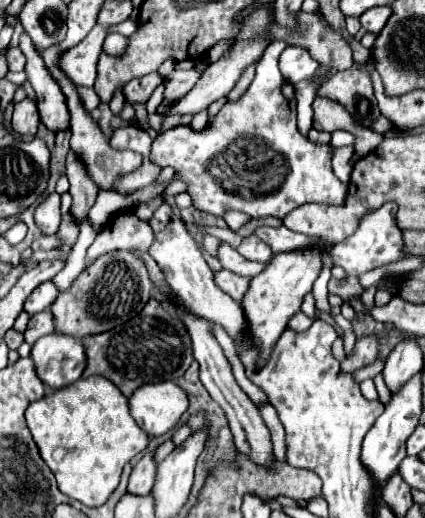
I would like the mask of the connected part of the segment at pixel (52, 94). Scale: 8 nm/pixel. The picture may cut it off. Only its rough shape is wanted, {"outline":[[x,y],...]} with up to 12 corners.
{"outline":[[28,34],[20,36],[28,82],[36,90],[42,124],[70,128],[64,94]]}

